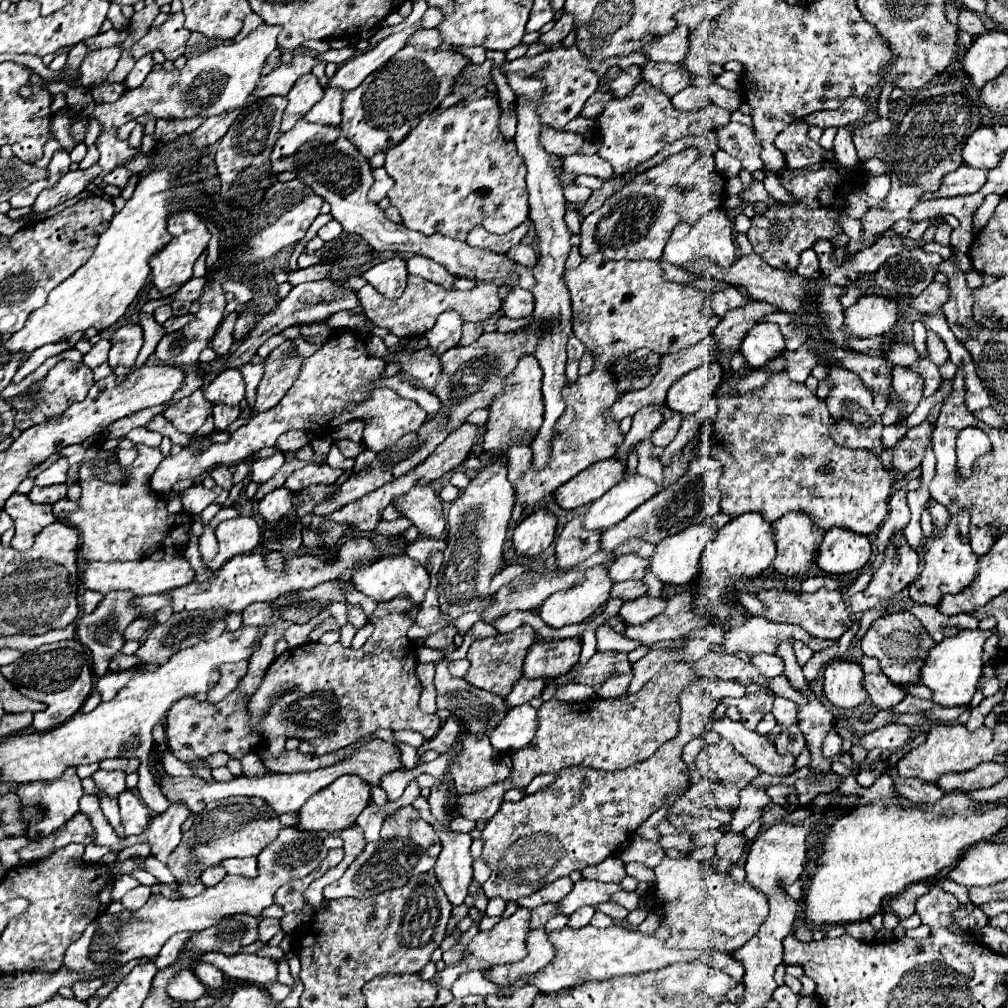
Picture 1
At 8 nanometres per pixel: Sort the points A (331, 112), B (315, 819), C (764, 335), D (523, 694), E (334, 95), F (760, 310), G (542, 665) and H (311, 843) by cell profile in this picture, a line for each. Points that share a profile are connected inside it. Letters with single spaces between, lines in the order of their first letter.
A E
B
C
D
F
G
H

